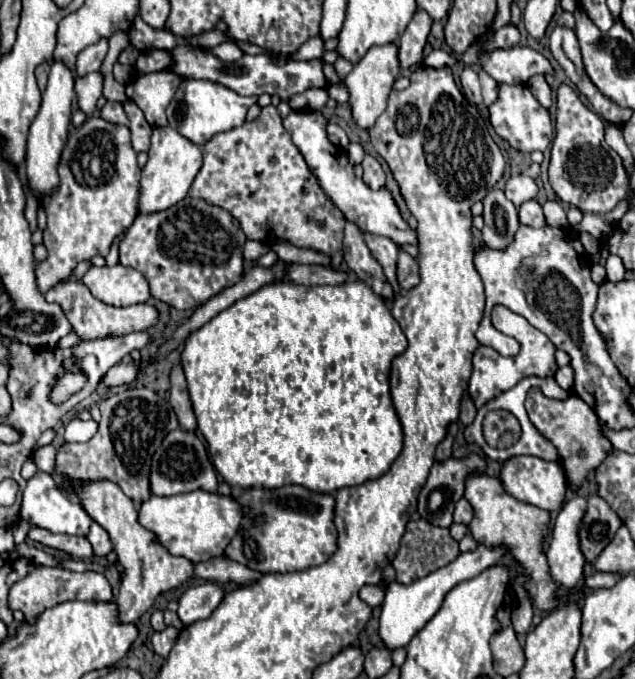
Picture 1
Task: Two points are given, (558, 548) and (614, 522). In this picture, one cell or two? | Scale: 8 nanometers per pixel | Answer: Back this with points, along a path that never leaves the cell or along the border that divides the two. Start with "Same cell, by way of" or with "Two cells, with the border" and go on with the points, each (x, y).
Two cells, with the border (586, 562), (585, 556), (583, 555), (583, 552), (580, 548), (579, 529), (581, 521), (583, 520), (583, 517), (585, 516), (588, 507), (587, 499)

